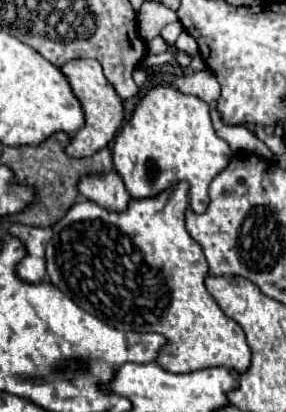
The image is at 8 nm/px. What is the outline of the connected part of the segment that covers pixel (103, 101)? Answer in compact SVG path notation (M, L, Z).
M98 60L70 62L70 66L62 66L62 72L66 74L76 98L82 102L82 108L86 114L86 124L82 130L74 134L70 146L66 148L66 154L70 154L72 158L86 158L106 148L106 144L116 136L116 132L124 122L124 104L122 104L122 98L116 94L114 86L106 80Z

